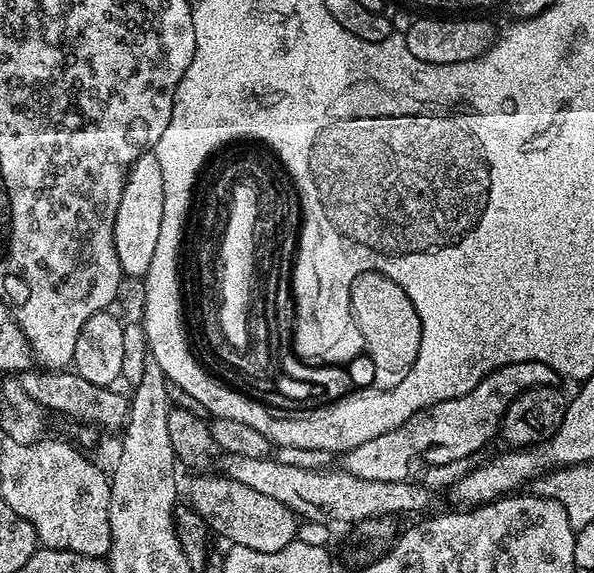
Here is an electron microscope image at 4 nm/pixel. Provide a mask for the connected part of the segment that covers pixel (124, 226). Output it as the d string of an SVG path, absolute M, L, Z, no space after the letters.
M158 159L135 161L128 171L128 182L116 216L116 254L125 278L147 273L154 259L154 246L162 231L162 163Z

